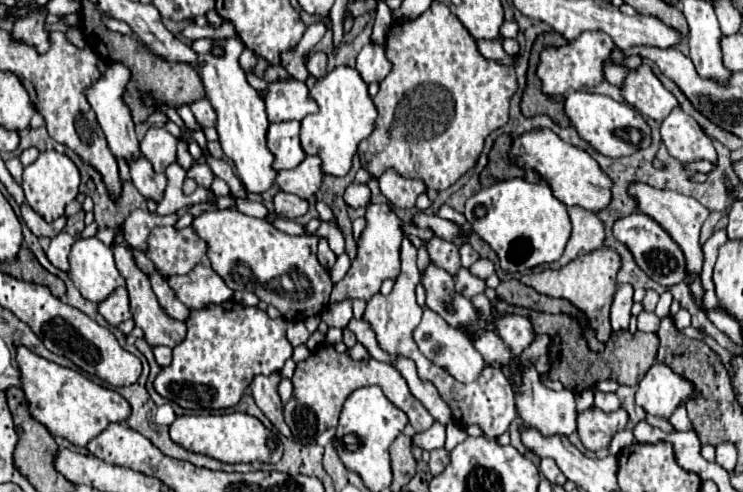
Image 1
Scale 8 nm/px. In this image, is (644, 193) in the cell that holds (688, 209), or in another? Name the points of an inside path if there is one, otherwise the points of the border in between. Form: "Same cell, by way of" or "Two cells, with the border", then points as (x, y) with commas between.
Same cell, by way of (666, 202)

